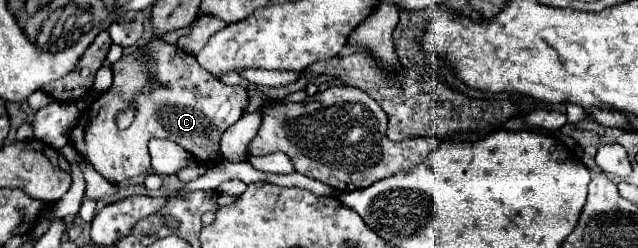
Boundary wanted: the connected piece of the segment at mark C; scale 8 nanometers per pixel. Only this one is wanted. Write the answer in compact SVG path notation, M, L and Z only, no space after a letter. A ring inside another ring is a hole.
M151 41L145 49L123 55L113 69L113 85L91 103L83 113L81 123L71 131L71 143L79 155L83 155L97 173L107 181L117 183L145 173L151 165L147 139L161 137L171 139L193 153L197 161L215 161L219 157L219 137L241 117L247 105L247 91L243 87L223 85L217 77L207 73L195 59L185 55L177 45L165 41ZM149 67L155 67L159 79L125 81L129 75L149 77ZM169 83L171 87L163 87ZM119 97L125 105L137 107L135 119L127 129L117 129L115 119L119 115Z

